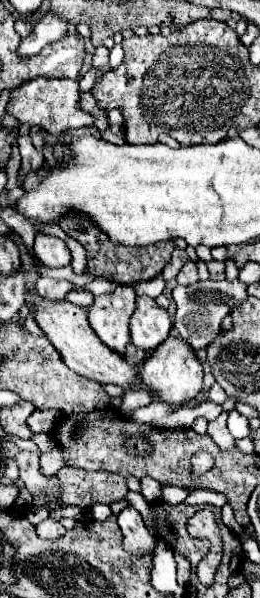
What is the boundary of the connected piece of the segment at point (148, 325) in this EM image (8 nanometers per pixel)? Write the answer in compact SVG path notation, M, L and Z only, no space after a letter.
M136 296L136 310L130 318L132 344L142 350L152 350L168 338L172 330L170 316L150 296Z

